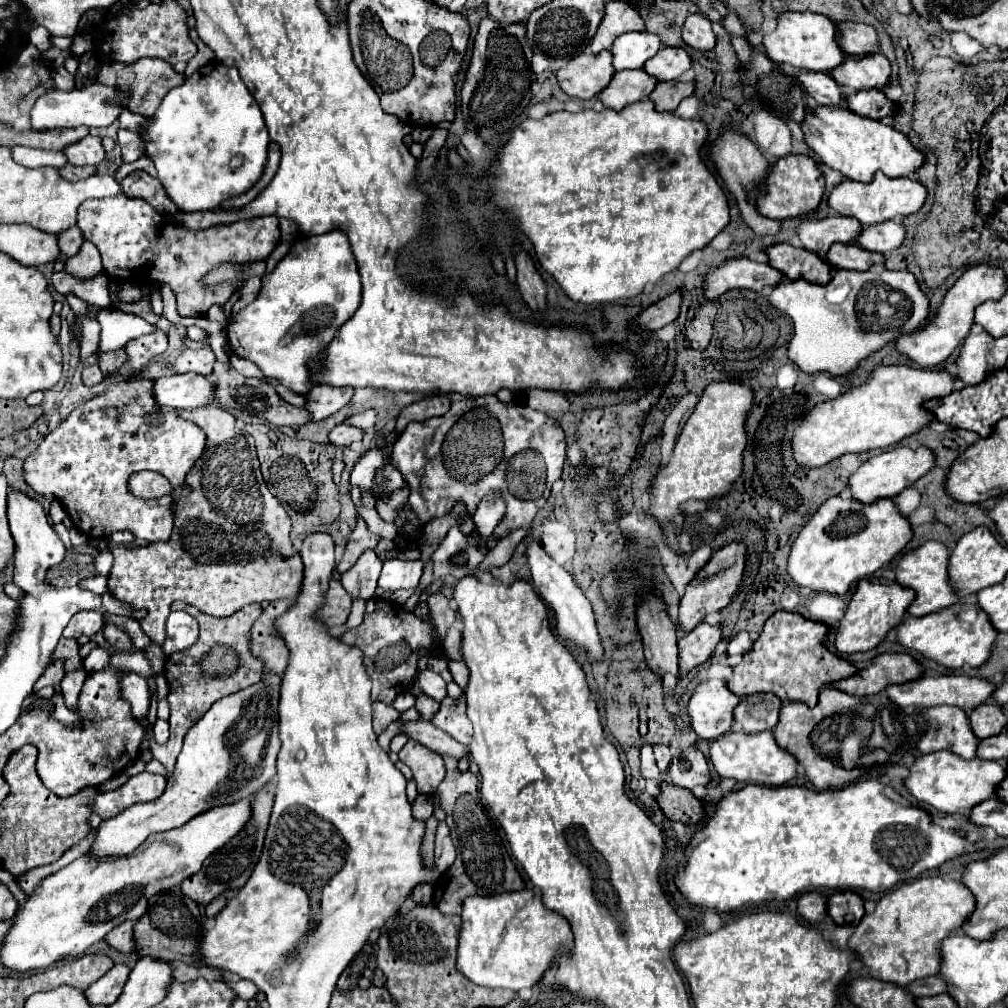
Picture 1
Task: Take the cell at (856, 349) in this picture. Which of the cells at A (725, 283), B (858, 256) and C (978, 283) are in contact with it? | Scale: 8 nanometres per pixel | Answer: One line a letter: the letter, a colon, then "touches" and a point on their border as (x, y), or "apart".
A: touches (776, 285)
B: touches (854, 270)
C: touches (912, 332)

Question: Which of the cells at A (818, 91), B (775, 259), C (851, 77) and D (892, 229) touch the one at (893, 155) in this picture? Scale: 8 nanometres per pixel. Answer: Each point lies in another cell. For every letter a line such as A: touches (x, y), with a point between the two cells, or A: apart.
A: touches (832, 107)
B: apart
C: apart
D: apart

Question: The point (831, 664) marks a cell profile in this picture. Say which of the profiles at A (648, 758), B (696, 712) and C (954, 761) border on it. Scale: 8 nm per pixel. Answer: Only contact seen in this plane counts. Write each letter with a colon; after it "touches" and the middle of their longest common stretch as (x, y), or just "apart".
A: apart
B: touches (730, 691)
C: apart

